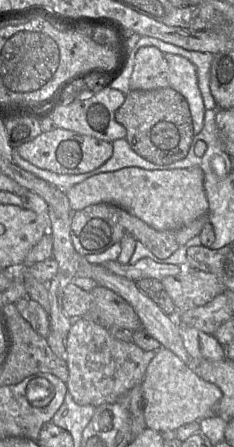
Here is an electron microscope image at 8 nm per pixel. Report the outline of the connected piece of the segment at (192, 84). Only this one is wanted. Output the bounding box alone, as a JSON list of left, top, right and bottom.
[165,53,205,134]

